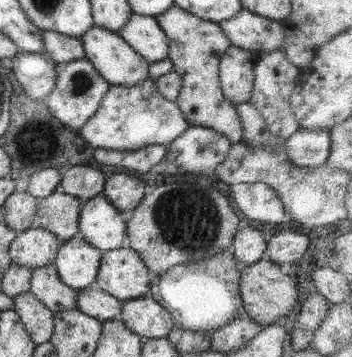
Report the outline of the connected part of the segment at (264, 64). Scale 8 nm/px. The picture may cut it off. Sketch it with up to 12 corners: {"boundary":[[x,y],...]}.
{"boundary":[[281,49],[256,59],[247,102],[279,140],[300,129],[290,94],[300,69]]}

